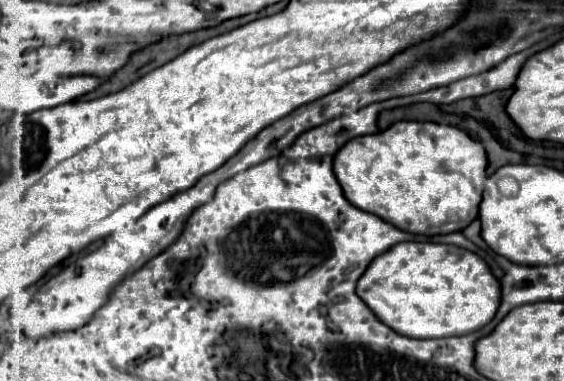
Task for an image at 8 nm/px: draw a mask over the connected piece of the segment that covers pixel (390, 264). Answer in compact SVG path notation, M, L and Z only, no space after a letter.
M401 242L375 258L357 284L357 294L395 332L409 338L445 338L463 336L487 326L499 310L499 280L483 258L471 250L453 244L433 242Z

